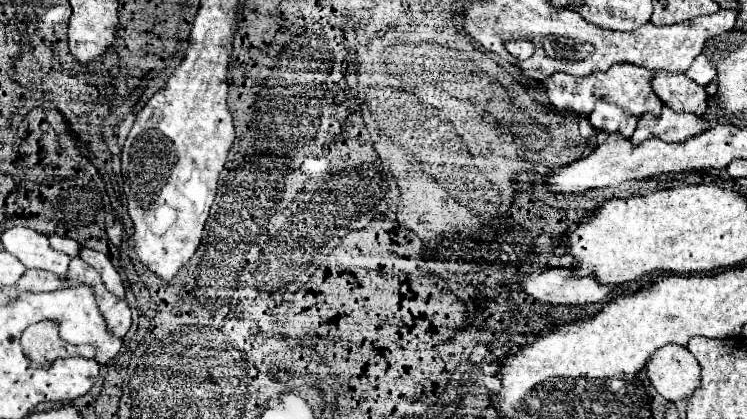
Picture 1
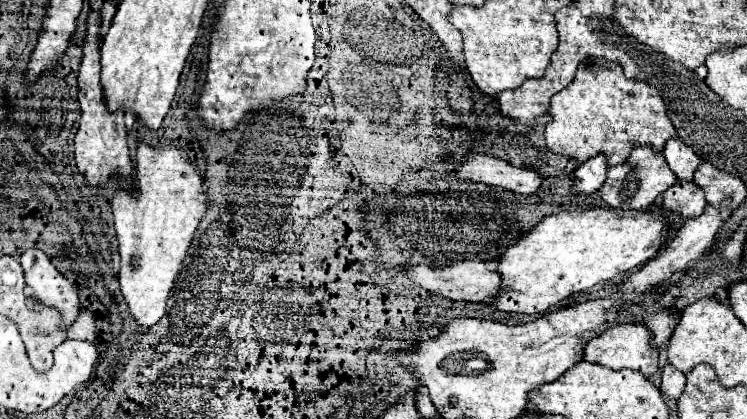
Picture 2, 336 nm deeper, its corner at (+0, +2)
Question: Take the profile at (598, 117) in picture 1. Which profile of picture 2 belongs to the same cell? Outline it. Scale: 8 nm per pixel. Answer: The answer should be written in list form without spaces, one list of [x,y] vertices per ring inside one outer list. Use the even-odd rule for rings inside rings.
[[[602,155],[588,159],[584,165],[580,165],[576,169],[574,183],[572,183],[574,193],[586,193],[586,195],[596,193],[604,185],[606,169],[608,169],[608,165],[606,165],[606,159]]]

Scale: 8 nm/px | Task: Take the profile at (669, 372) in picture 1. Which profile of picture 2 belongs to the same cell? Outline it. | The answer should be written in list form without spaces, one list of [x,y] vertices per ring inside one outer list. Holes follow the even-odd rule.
[[[620,323],[614,329],[606,329],[602,337],[596,337],[586,343],[584,347],[584,361],[604,365],[608,369],[634,369],[650,377],[658,369],[658,349],[652,345],[652,335],[644,327],[644,323]]]

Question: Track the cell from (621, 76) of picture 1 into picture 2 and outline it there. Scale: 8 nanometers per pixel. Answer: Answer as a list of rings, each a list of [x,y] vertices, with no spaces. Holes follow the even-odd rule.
[[[584,59],[574,81],[556,93],[550,105],[552,123],[546,125],[546,147],[574,159],[578,165],[600,153],[606,155],[608,165],[618,165],[624,163],[632,149],[644,145],[650,145],[654,153],[662,153],[666,141],[676,137],[660,93],[648,83],[628,81],[620,65],[606,59]]]

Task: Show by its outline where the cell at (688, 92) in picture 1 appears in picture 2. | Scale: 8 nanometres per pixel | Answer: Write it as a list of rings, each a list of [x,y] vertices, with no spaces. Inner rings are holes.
[[[678,137],[670,139],[666,143],[662,155],[678,181],[692,181],[692,175],[698,169],[700,159],[696,157],[696,153],[688,145],[684,145]]]

